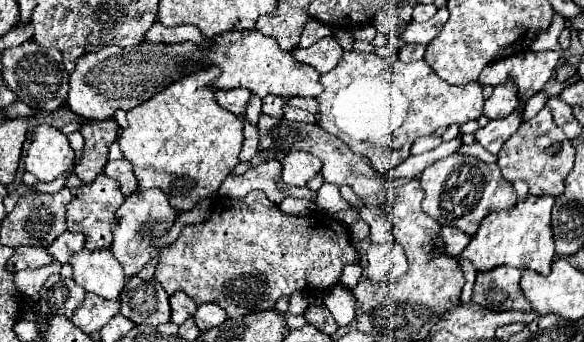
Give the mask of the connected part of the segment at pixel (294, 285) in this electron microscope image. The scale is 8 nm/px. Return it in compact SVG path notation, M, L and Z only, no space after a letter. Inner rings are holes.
M251 191L243 199L219 201L205 223L183 227L179 239L169 249L165 247L159 251L155 281L159 281L169 295L185 291L197 305L211 301L221 305L229 317L241 317L273 309L277 299L291 297L295 291L301 291L307 297L323 297L339 283L343 267L351 263L359 263L359 253L353 249L349 229L341 221L323 211L285 215L263 191Z

